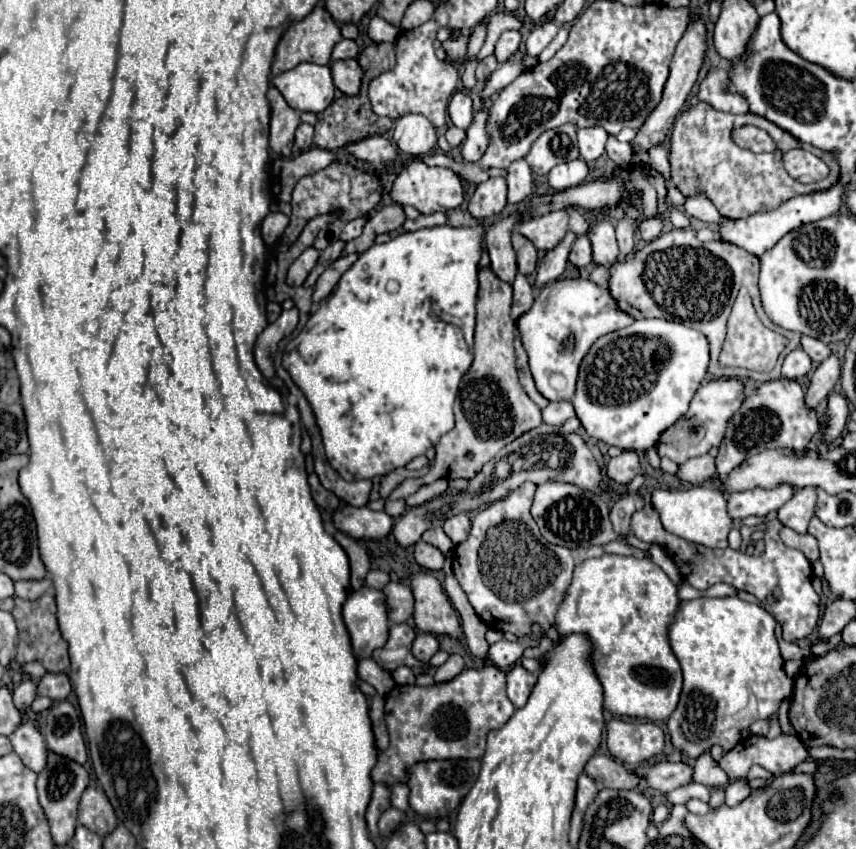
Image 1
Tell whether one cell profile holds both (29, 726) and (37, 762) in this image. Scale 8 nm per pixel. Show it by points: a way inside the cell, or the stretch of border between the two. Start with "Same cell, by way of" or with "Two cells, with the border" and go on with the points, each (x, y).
Same cell, by way of (36, 744)

